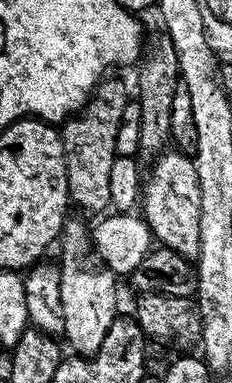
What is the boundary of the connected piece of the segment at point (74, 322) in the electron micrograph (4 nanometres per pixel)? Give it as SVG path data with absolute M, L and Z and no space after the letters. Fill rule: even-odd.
M69 218L64 224L62 244L64 243L64 263L60 267L62 285L62 317L64 318L63 338L73 347L80 357L91 357L99 351L110 325L118 317L116 311L117 276L107 269L95 271L88 267L90 257L90 231L76 220Z

